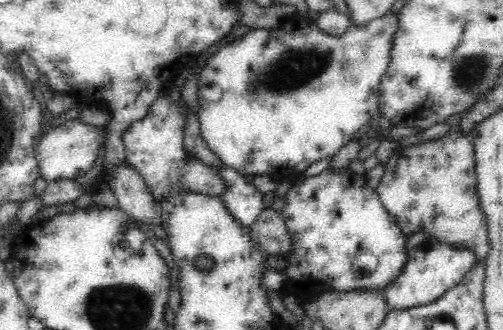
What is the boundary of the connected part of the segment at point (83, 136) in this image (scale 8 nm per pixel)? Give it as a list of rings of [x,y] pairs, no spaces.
[[[68,120],[60,127],[50,127],[50,131],[40,139],[40,143],[36,145],[36,161],[40,165],[40,175],[47,182],[52,179],[75,179],[83,176],[87,171],[94,167],[96,159],[98,159],[100,148],[106,145],[105,137],[106,126],[92,126],[80,122],[80,120]]]

